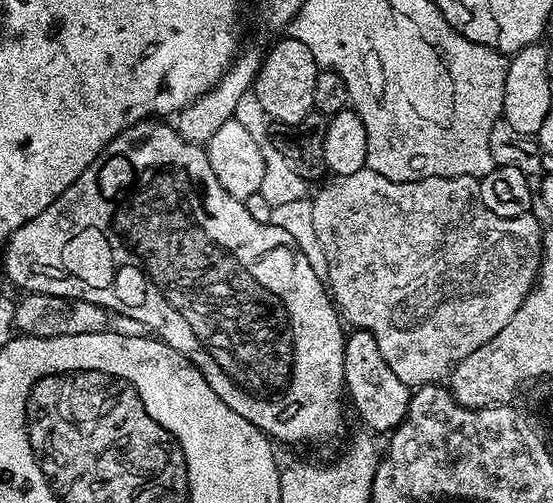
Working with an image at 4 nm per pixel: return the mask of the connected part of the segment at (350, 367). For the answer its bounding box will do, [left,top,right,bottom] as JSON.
[345,329,411,433]

